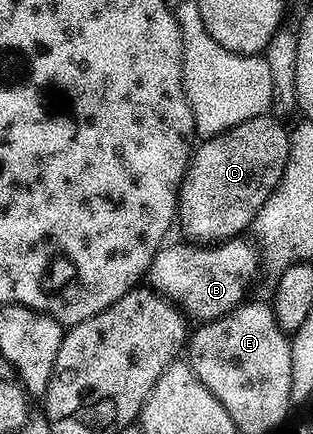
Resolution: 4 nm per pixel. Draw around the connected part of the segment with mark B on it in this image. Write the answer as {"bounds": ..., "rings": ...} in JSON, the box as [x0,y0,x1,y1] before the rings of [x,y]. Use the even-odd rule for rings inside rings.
{"bounds":[151,239,262,323],"rings":[[[248,239],[192,247],[196,249],[161,248],[152,261],[151,288],[175,301],[189,318],[197,317],[200,323],[211,323],[229,317],[249,300],[248,288],[260,269],[260,257],[262,261],[261,250],[251,240],[244,240]]]}

